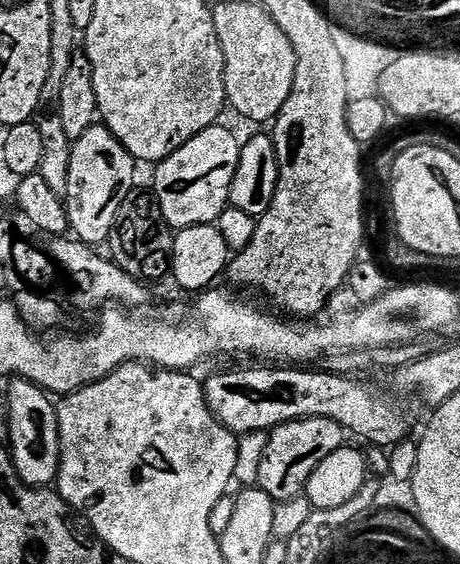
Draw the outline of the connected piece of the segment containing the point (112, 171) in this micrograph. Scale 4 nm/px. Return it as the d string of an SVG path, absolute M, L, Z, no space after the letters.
M95 123L80 135L78 141L70 146L70 162L68 163L68 187L66 188L66 214L70 224L69 232L79 241L91 247L105 246L110 240L110 232L116 219L116 211L120 211L120 203L135 188L134 168L136 162L133 155L112 135L112 131L101 123Z

